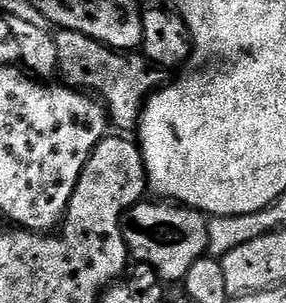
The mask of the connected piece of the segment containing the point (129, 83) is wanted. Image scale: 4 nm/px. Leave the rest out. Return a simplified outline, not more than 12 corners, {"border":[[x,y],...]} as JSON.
{"border":[[73,28],[55,33],[59,71],[135,133],[165,69]]}

